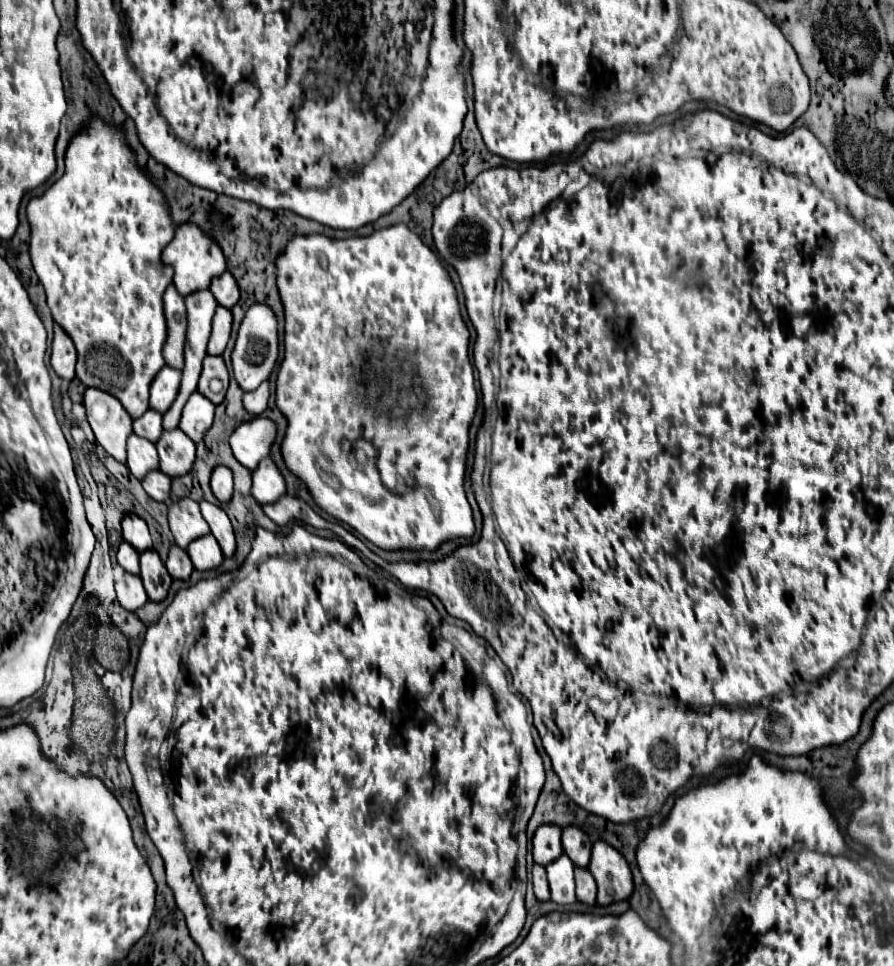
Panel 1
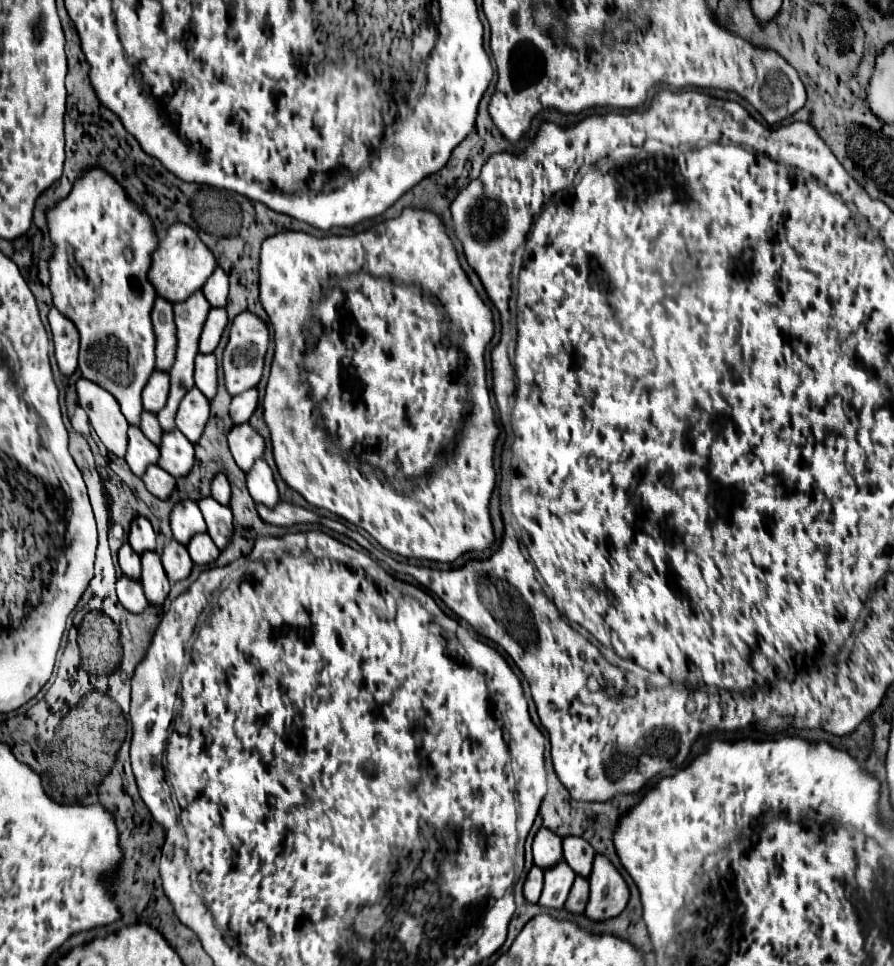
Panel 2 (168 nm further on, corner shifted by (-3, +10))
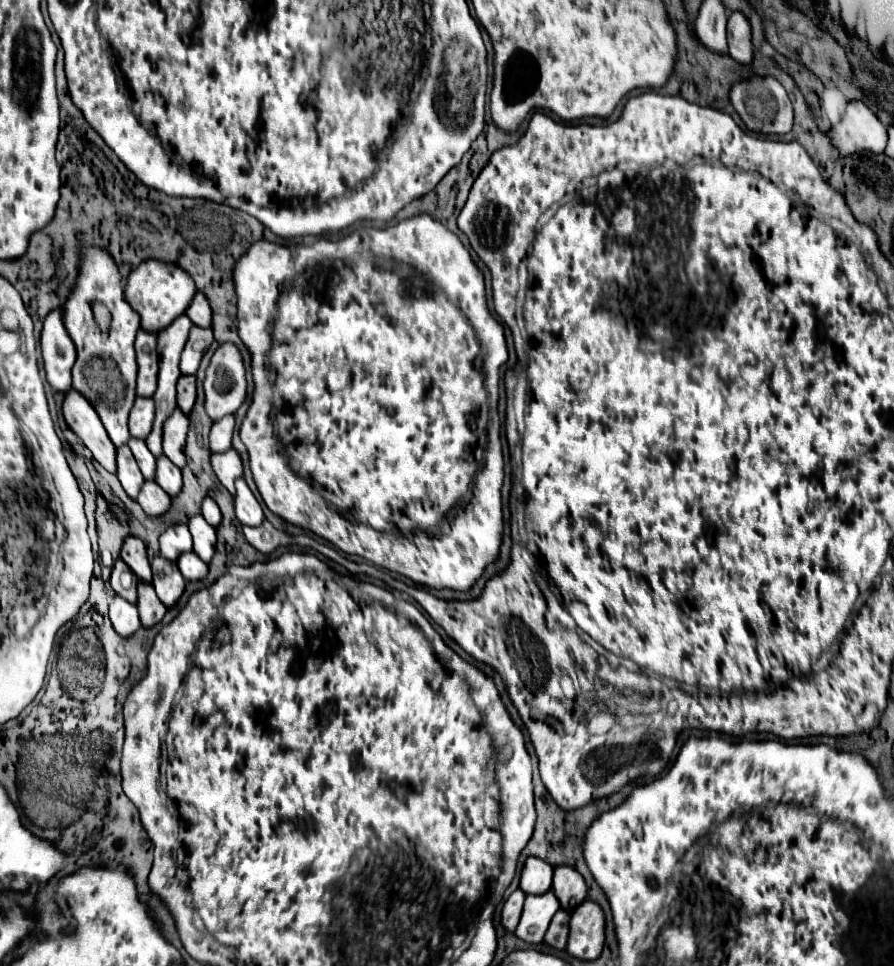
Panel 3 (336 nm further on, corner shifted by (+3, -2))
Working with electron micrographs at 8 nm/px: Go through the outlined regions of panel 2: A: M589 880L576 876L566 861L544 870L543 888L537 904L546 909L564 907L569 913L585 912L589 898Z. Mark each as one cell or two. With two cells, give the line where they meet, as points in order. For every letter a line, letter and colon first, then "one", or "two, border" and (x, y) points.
A: two, border (576, 876), (568, 891), (563, 906)

